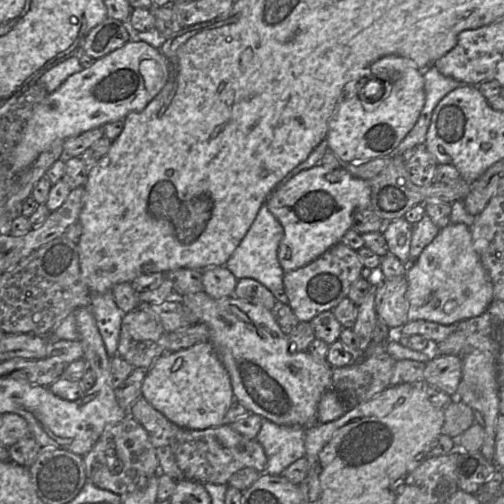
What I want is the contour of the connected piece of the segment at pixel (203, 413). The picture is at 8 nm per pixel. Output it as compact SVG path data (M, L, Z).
M209 341L163 353L146 370L141 390L150 405L169 421L193 430L224 424L224 417L234 401L230 376Z

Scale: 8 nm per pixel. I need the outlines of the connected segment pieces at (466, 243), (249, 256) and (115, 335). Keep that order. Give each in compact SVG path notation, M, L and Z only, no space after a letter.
M450 223L440 229L417 261L406 272L407 322L426 320L442 325L456 324L487 311L494 300L493 283L475 251L470 227Z
M268 203L262 205L246 235L228 259L225 267L232 272L237 280L252 278L263 284L272 292L276 300L289 304L283 286L284 270L278 260L278 248L283 238L283 227L268 209Z
M112 291L103 294L90 292L89 306L96 320L97 328L101 334L107 353L112 358L117 355L121 322L126 313L115 303Z

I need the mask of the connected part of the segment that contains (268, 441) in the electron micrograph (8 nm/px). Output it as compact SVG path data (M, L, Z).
M262 418L258 441L266 454L264 473L281 475L296 460L305 457L305 428L298 425L278 425Z

